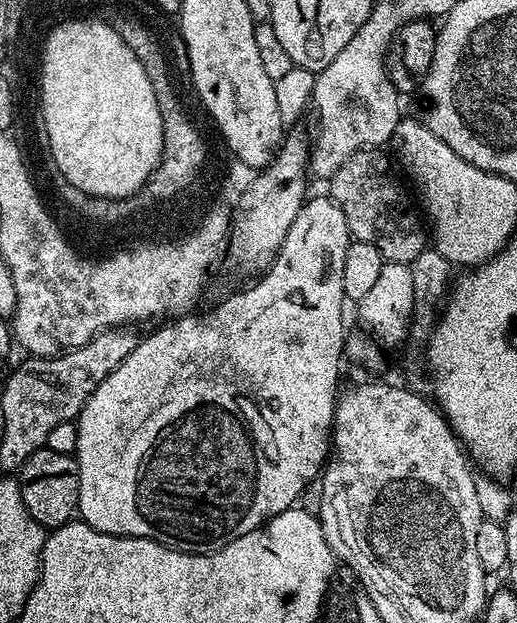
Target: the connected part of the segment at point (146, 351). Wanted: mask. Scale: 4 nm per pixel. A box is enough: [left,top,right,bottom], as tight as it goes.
[75,197,352,555]

